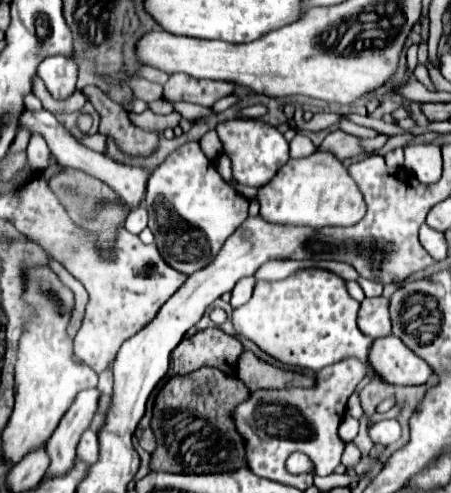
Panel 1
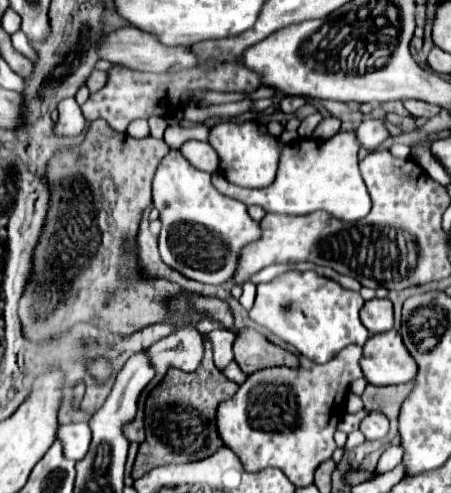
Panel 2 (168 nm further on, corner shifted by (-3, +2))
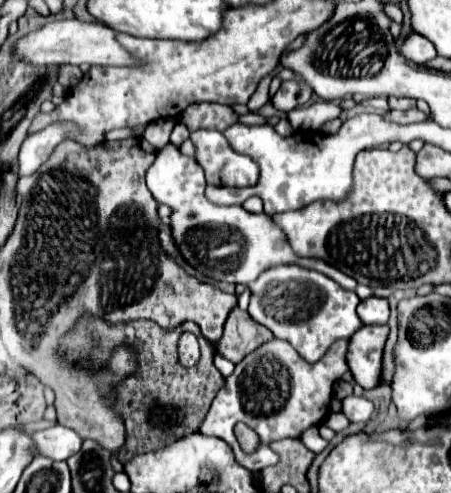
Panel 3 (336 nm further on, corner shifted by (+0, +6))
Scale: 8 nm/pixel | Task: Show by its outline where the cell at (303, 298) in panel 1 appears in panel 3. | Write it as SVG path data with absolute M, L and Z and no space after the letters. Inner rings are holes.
M278 265L264 271L248 287L252 291L248 305L250 317L268 327L278 339L288 339L308 363L316 363L334 341L342 337L350 339L362 327L362 321L356 315L356 305L360 303L358 295L342 289L336 281L318 271L298 265Z

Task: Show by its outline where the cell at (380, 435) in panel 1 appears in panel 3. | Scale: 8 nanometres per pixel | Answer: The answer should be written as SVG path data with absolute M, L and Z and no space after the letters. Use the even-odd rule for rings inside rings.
M350 395L342 401L342 413L352 421L352 423L366 423L370 421L372 413L374 413L374 405L372 401L364 399L364 397L356 397Z

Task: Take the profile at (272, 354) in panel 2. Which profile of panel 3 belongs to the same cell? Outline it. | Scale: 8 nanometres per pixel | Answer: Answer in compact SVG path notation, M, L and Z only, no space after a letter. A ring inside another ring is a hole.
M236 307L236 309L232 309L232 313L224 325L224 335L220 339L218 353L232 363L240 363L248 353L256 351L260 345L264 345L272 339L274 339L274 335L270 329L256 323L248 315L248 311L242 311Z

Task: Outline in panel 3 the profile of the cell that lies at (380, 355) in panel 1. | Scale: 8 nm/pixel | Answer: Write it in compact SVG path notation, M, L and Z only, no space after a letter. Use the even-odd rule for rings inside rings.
M364 325L350 339L348 365L356 383L364 389L374 389L382 381L382 357L388 333L388 325Z

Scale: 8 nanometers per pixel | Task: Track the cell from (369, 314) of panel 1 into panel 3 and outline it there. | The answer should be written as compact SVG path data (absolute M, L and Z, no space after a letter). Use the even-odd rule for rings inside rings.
M368 297L368 299L360 301L358 317L362 319L364 325L384 325L388 321L388 317L390 317L388 299Z

